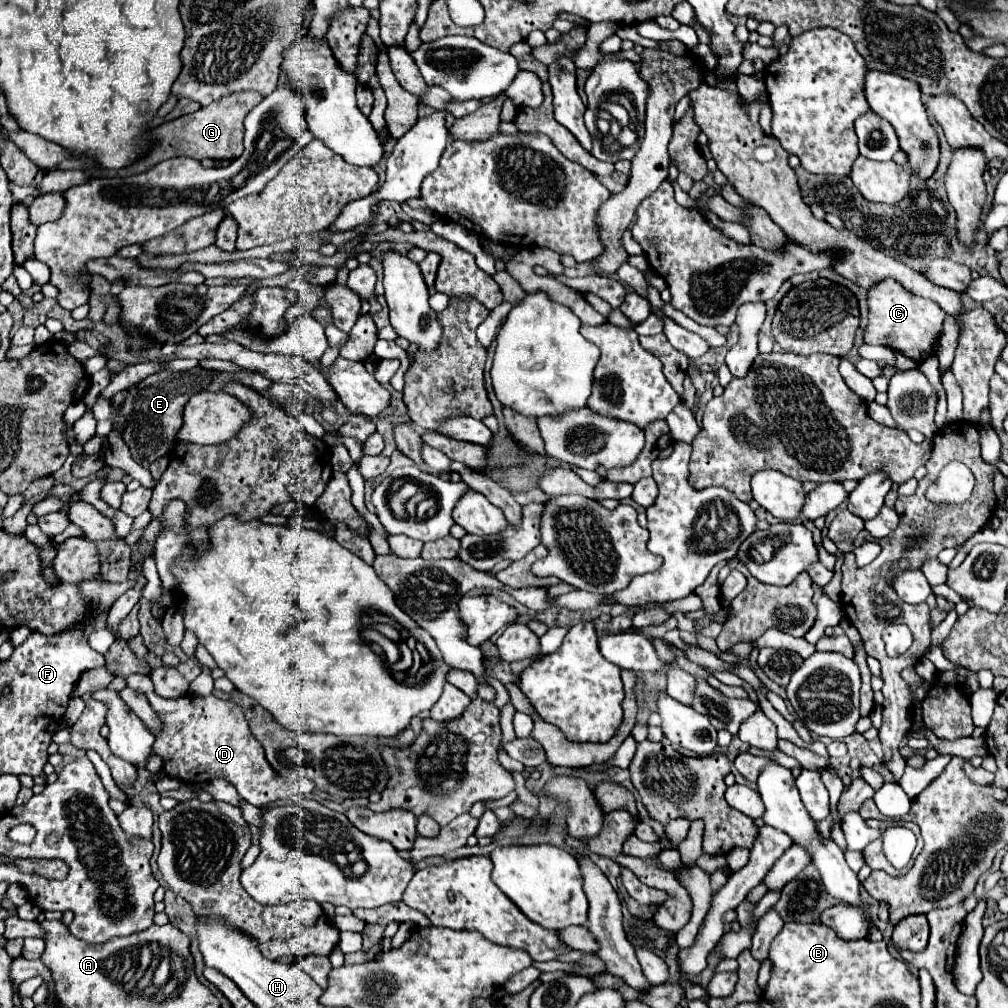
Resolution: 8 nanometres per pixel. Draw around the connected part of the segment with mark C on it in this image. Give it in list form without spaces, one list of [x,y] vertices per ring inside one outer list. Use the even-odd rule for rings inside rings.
[[[886,279],[878,281],[878,285],[872,285],[868,289],[868,309],[870,315],[868,315],[868,325],[864,329],[864,343],[892,345],[914,359],[926,359],[932,355],[932,345],[942,333],[942,323],[946,317],[940,305],[916,297],[914,293],[908,293],[898,281]]]

